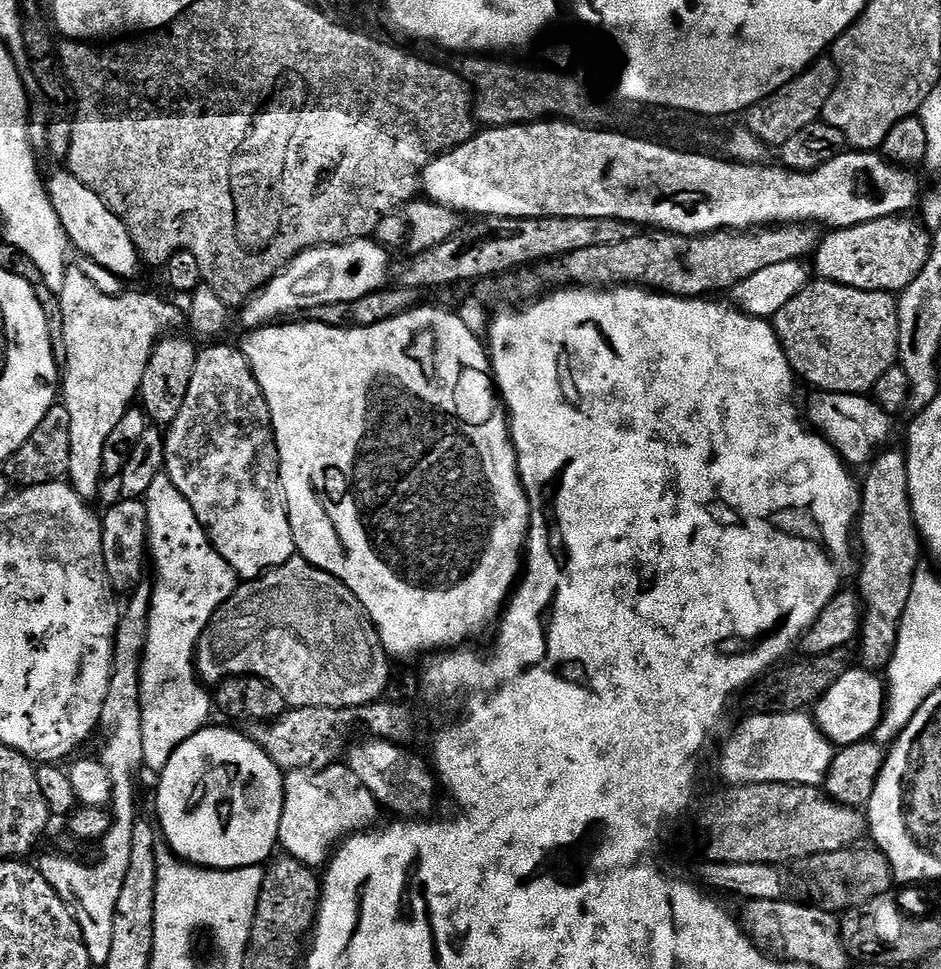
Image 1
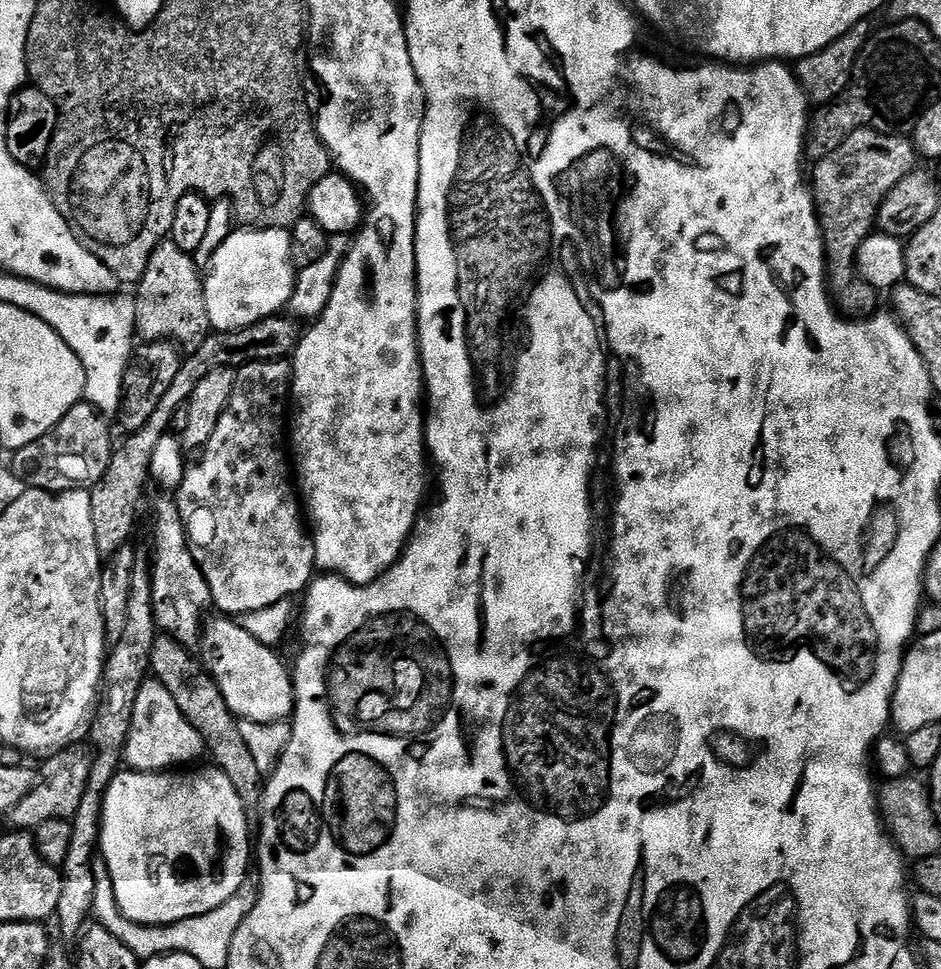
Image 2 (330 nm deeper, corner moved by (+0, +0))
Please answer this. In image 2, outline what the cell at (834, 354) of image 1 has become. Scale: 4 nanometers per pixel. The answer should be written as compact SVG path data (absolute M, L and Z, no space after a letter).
M860 128L857 132L852 132L848 137L840 143L838 150L834 150L830 154L826 154L821 160L815 161L814 167L810 172L810 187L812 189L812 200L816 203L816 217L820 223L820 233L824 239L824 259L826 261L826 279L831 292L834 297L834 304L837 309L845 317L848 318L863 318L871 316L877 311L876 296L878 296L877 289L870 286L870 282L863 280L856 271L856 251L862 246L862 242L866 242L866 238L872 235L874 229L878 224L878 217L880 215L880 207L886 198L886 194L890 194L890 190L894 190L894 186L898 186L898 182L902 182L902 178L906 178L913 169L917 167L918 157L916 154L916 147L912 145L911 139L904 134L889 134L886 132L875 132L873 128Z

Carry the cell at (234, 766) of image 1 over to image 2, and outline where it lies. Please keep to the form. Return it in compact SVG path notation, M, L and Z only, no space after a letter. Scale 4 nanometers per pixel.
M207 767L166 772L121 770L104 794L98 852L105 858L114 898L130 922L168 925L204 915L234 897L249 879L248 859L253 859L254 844L248 841L250 829L242 798L221 768Z

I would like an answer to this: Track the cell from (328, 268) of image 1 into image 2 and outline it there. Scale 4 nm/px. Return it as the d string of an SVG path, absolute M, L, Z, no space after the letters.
M244 226L232 231L226 238L226 242L218 246L203 277L206 314L210 314L213 329L217 332L238 330L264 320L268 316L283 313L287 309L288 299L292 297L297 275L298 269L292 263L292 233L289 229Z

